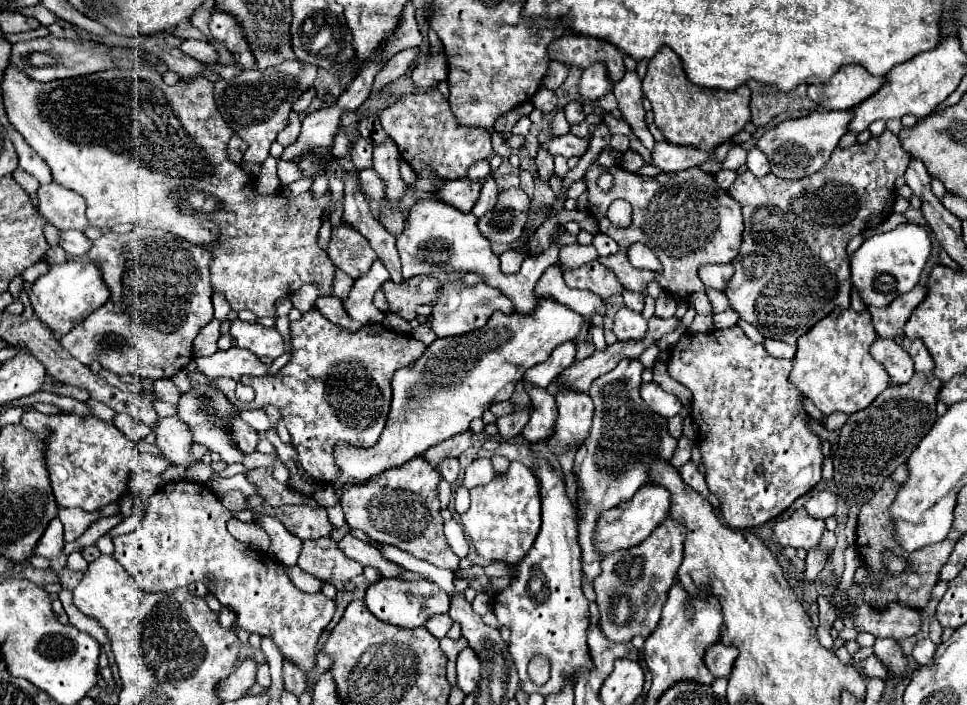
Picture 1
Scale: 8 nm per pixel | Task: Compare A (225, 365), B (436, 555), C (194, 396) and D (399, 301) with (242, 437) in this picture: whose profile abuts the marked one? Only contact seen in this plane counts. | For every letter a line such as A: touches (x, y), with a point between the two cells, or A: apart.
A: apart
B: apart
C: touches (231, 435)
D: apart

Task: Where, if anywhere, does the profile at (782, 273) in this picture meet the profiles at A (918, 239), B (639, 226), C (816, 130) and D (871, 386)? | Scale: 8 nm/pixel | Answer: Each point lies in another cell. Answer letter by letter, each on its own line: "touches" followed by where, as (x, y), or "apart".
A: touches (850, 273)
B: touches (743, 222)
C: touches (804, 176)
D: touches (819, 320)

